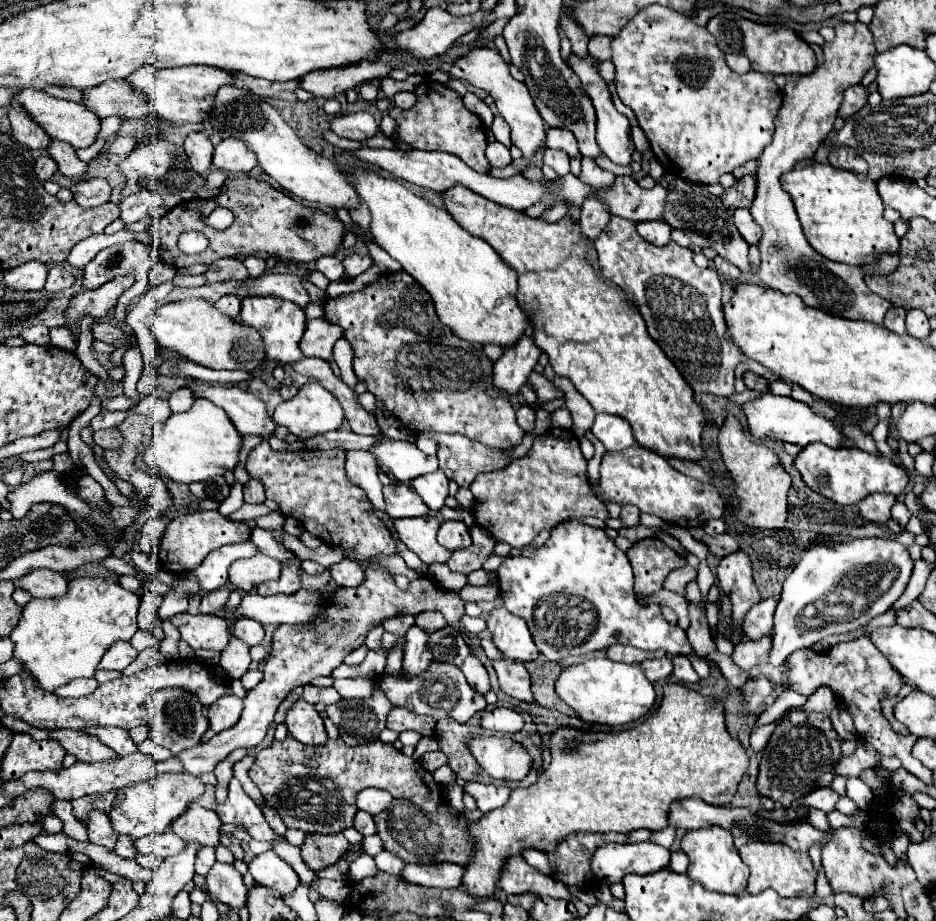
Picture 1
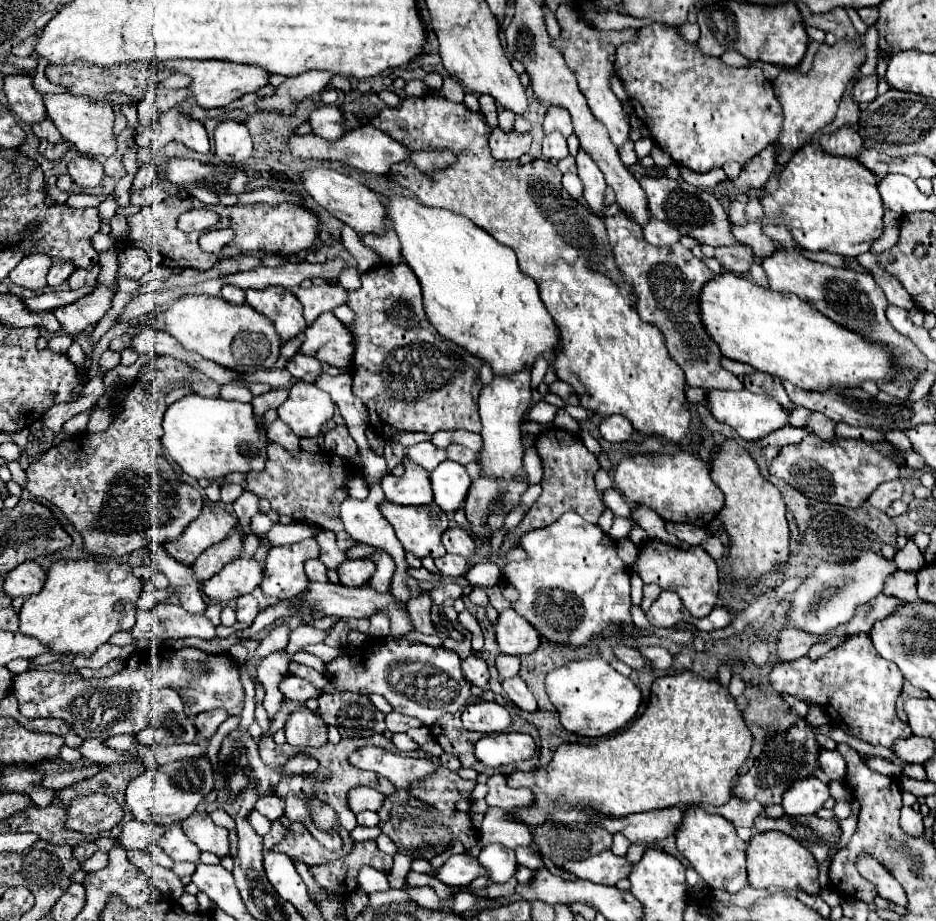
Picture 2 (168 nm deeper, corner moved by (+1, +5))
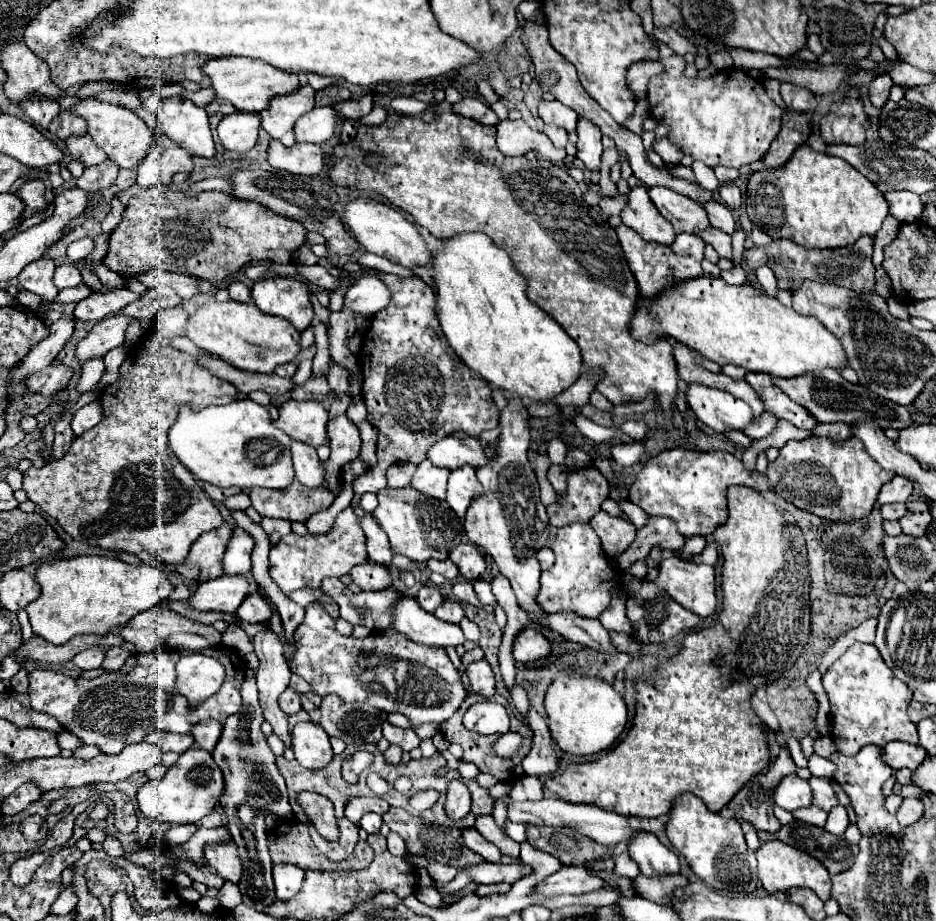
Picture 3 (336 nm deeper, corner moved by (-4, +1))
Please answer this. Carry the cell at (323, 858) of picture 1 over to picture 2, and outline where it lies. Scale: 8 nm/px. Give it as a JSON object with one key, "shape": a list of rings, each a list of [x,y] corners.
{"shape":[[[291,823],[289,833],[277,845],[273,845],[271,851],[285,853],[291,859],[305,863],[307,867],[313,867],[341,859],[341,855],[347,855],[351,847],[353,847],[353,839],[349,837],[349,833],[345,833],[345,847],[341,851],[327,851],[321,843],[313,839],[313,835],[301,823]]]}

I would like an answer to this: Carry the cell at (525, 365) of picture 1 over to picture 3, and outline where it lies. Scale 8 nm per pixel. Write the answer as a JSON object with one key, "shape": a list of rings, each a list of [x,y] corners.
{"shape":[[[512,397],[508,405],[500,411],[500,437],[492,451],[490,461],[476,471],[478,481],[482,485],[482,495],[478,495],[468,511],[464,521],[464,531],[468,539],[480,545],[500,567],[500,573],[508,577],[512,589],[518,597],[520,607],[526,611],[542,613],[534,595],[540,589],[540,565],[536,561],[536,551],[548,545],[550,539],[550,523],[546,515],[546,507],[540,501],[540,489],[536,475],[528,467],[528,435],[512,435],[512,409],[518,409],[520,397]]]}

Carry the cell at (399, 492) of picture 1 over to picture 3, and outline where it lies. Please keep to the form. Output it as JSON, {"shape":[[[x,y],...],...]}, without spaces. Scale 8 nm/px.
{"shape":[[[422,461],[412,477],[410,487],[424,495],[432,495],[434,499],[444,499],[448,473],[450,473],[448,469],[440,469],[440,467],[434,467],[430,461]]]}

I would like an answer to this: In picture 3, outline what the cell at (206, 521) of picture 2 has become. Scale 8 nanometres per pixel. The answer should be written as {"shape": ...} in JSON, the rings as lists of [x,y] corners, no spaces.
{"shape":[[[222,523],[216,531],[208,531],[192,543],[192,549],[184,563],[176,565],[176,571],[190,581],[208,581],[214,577],[220,577],[222,571],[222,555],[226,549],[226,543],[232,537],[230,523]]]}

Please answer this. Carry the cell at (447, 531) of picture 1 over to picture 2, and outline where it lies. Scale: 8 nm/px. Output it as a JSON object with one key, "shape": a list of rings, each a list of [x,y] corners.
{"shape":[[[461,527],[447,529],[443,533],[443,545],[445,545],[447,553],[461,555],[465,559],[475,555],[475,541],[473,541],[473,537],[465,529],[461,529]]]}

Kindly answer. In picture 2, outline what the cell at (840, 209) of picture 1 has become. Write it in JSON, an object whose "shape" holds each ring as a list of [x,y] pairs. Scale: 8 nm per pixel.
{"shape":[[[807,143],[807,145],[803,145],[801,149],[795,151],[795,155],[793,155],[793,157],[789,159],[789,163],[785,165],[785,169],[779,171],[779,189],[777,189],[775,193],[769,193],[769,195],[761,197],[761,205],[763,205],[765,217],[767,217],[767,213],[769,213],[769,215],[783,213],[785,225],[789,227],[789,233],[793,235],[793,239],[795,239],[803,249],[809,249],[809,251],[829,251],[829,253],[839,253],[839,255],[855,257],[855,255],[857,255],[855,245],[859,245],[859,243],[871,243],[871,241],[879,239],[879,235],[883,233],[883,201],[881,201],[881,195],[879,195],[879,191],[877,191],[877,179],[875,179],[875,175],[871,175],[871,171],[867,171],[867,167],[863,167],[857,159],[829,155],[829,153],[825,153],[817,143]]]}

